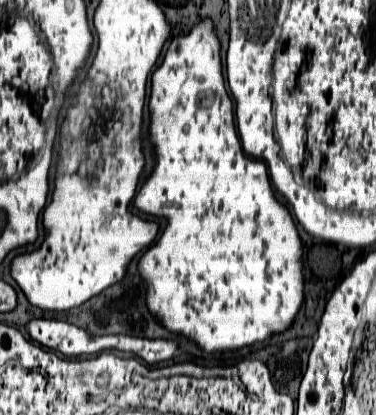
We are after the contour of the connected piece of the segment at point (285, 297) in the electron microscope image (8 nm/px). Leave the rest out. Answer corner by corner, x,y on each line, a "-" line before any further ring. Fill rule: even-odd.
211,20
193,26
189,36
175,38
151,80
149,136
157,164
139,188
135,206
141,212
165,216
167,226
139,260
139,272
147,282
147,306
165,328
195,340
207,352
237,350
263,342
271,334
289,328
301,308
301,238
292,214
275,198
267,166
243,154
233,122
233,102
227,96
221,74
219,40

